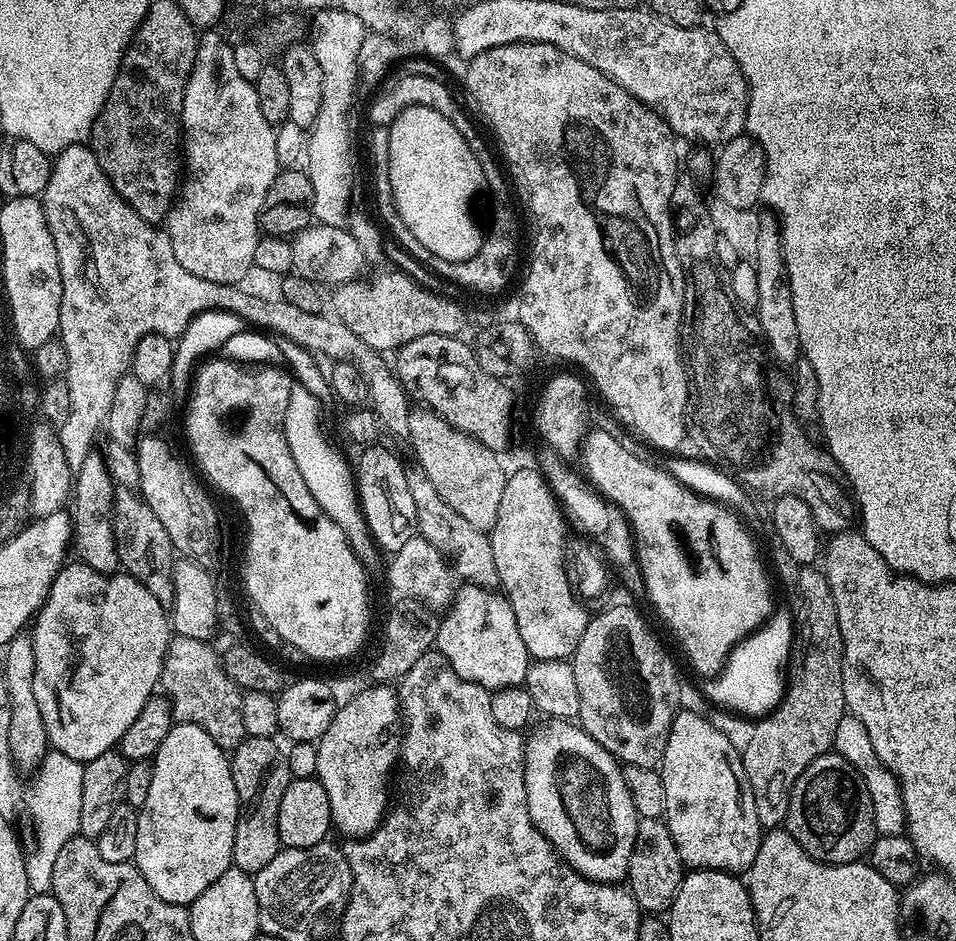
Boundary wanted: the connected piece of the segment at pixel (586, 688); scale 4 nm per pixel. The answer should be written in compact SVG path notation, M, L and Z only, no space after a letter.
M633 606L603 609L588 621L570 657L578 682L578 723L621 765L656 768L680 704L676 664Z

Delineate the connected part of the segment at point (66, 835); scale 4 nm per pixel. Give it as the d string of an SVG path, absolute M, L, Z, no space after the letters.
M55 750L44 753L40 767L35 769L32 781L24 792L24 808L32 823L32 836L36 839L36 849L27 853L24 865L28 875L28 891L32 894L48 894L52 891L54 878L54 858L58 850L70 842L70 838L81 835L79 819L82 815L82 776L84 764Z

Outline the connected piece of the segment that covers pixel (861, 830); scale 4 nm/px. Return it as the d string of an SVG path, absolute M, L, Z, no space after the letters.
M836 751L823 752L794 782L794 790L790 794L790 810L786 821L786 830L816 860L823 864L855 864L863 861L871 853L872 844L878 835L874 822L874 806L870 802L870 790L866 790L866 782Z

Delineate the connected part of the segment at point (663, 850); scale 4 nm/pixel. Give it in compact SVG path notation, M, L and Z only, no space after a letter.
M640 818L636 821L634 850L630 854L630 866L626 887L638 902L641 910L648 914L664 914L672 907L672 899L682 879L682 865L678 846L670 838L670 830L663 819Z

